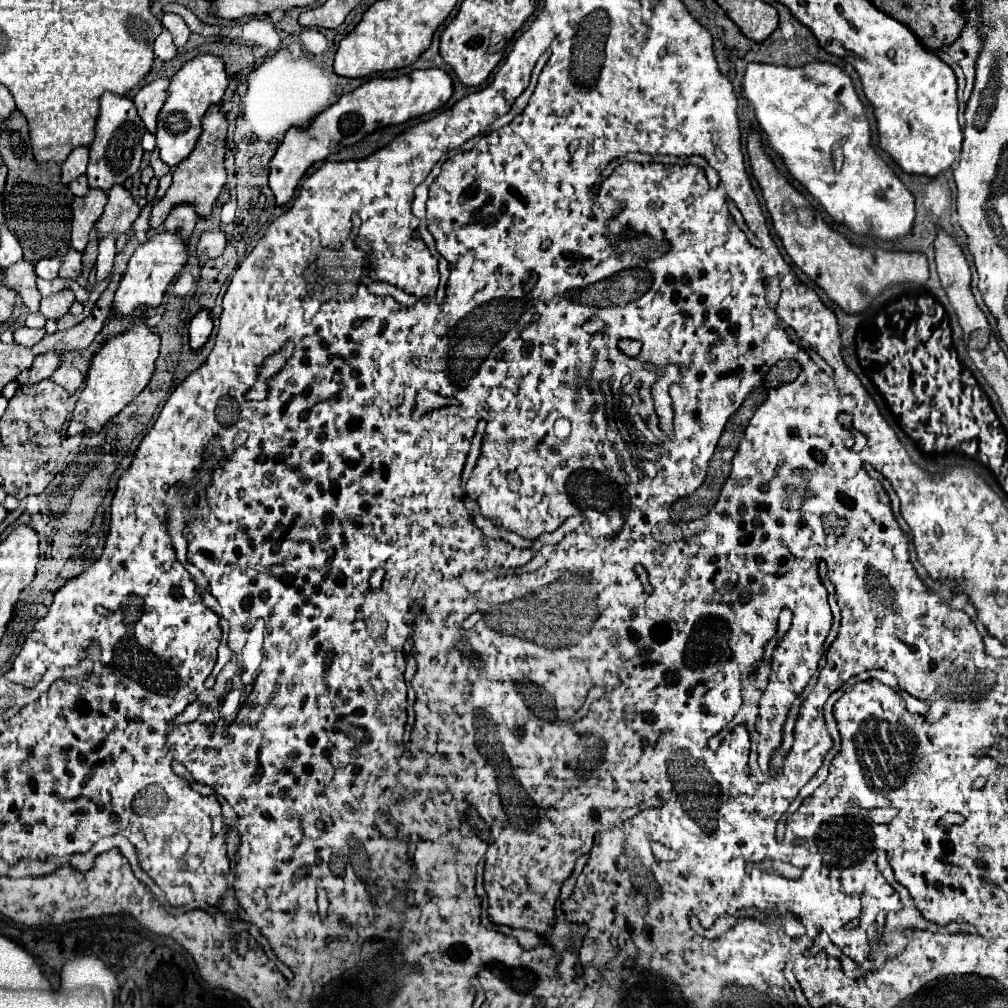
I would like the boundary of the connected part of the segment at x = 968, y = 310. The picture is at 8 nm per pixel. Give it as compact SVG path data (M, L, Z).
M939 230L933 246L935 246L935 264L937 264L937 272L939 272L941 284L943 284L945 292L947 292L947 298L949 298L951 306L955 308L955 312L959 316L959 324L961 324L965 336L969 338L969 334L975 328L981 328L981 326L989 328L989 322L987 322L985 314L981 312L981 308L977 306L975 296L971 292L971 286L969 286L969 282L971 282L971 270L969 270L969 264L967 264L963 252L961 252L961 246L957 244L957 240L953 236L949 236L945 230Z

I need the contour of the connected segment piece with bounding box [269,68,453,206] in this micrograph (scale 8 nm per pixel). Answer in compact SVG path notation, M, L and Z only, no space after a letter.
M425 68L415 70L411 74L399 74L397 78L373 78L349 94L343 94L331 108L321 112L313 126L309 128L291 128L277 154L269 162L269 188L275 192L277 204L287 204L299 180L307 172L307 168L319 160L325 160L331 152L351 146L371 134L373 130L389 124L401 124L411 118L429 114L441 108L453 94L453 80L443 68Z

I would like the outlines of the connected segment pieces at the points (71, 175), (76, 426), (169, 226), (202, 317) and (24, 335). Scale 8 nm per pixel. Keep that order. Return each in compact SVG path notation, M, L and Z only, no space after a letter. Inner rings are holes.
M75 148L69 158L65 160L65 164L61 166L61 182L69 184L73 182L77 176L85 174L87 170L87 160L89 160L89 148Z
M137 318L135 324L125 334L113 336L109 342L105 342L91 360L85 378L85 388L79 394L67 434L75 436L81 432L99 432L149 384L157 354L159 354L159 336L145 324L145 318Z
M177 206L173 208L173 212L167 216L165 220L165 230L167 232L179 232L181 238L187 242L193 228L195 228L195 222L197 222L197 214L193 210L193 206Z
M203 308L201 312L197 312L189 324L189 344L191 350L197 352L205 346L205 342L209 340L213 330L213 320L211 320L211 310Z
M21 326L15 330L15 342L21 346L35 346L45 336L45 330L33 330L27 326Z

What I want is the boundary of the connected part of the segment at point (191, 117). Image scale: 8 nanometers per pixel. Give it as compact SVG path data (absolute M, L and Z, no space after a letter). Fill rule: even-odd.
M201 54L193 60L189 60L173 78L169 84L167 100L159 112L157 118L157 148L161 152L161 160L169 164L171 168L177 166L181 160L185 160L191 150L195 148L195 142L201 134L201 118L207 112L209 106L219 104L223 98L223 92L227 88L229 80L225 74L223 60L211 54Z

